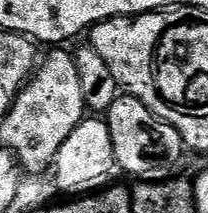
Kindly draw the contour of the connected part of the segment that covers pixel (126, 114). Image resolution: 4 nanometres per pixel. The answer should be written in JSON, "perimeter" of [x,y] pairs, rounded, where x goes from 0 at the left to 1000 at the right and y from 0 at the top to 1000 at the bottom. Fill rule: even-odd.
{"perimeter":[[[577,441],[563,474],[505,531],[505,573],[543,643],[543,718],[577,808],[635,822],[635,845],[769,859],[846,817],[841,779],[880,746],[880,648],[832,587],[764,559],[659,455]]]}

